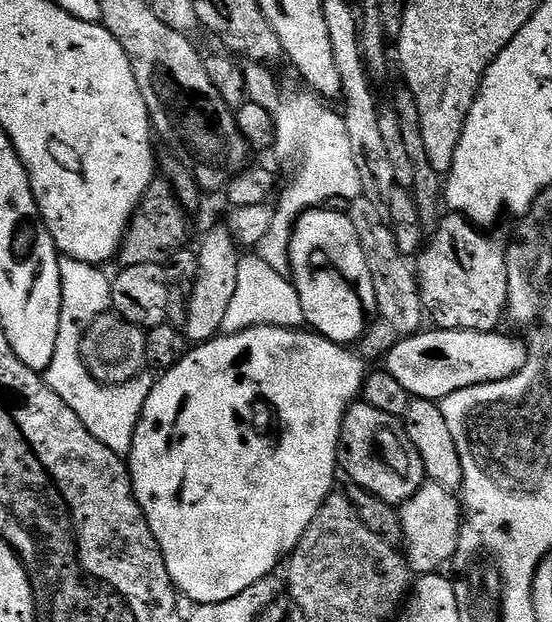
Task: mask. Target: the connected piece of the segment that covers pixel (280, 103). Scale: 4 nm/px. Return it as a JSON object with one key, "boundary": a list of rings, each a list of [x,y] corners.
{"boundary":[[[243,64],[245,74],[245,90],[250,103],[265,106],[277,126],[275,143],[277,152],[283,156],[292,156],[299,163],[299,169],[291,180],[291,185],[283,192],[279,200],[279,208],[274,209],[275,217],[269,226],[269,234],[261,238],[257,246],[257,254],[261,262],[266,262],[277,274],[290,277],[291,253],[285,245],[291,239],[291,229],[303,212],[311,208],[322,208],[330,205],[330,200],[350,202],[362,196],[361,174],[357,170],[357,162],[353,158],[353,145],[349,143],[349,130],[345,130],[345,122],[334,107],[328,106],[320,97],[310,90],[303,92],[281,92],[275,85],[275,78],[270,67]]]}

